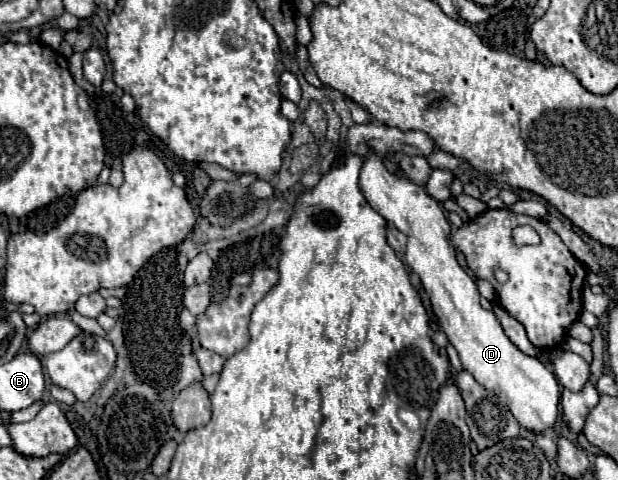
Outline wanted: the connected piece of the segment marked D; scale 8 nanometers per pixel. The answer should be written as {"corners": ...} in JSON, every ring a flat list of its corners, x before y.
{"corners":[[370,153,364,159,362,177,360,177,360,191,362,191,362,195,366,197,366,201,370,203,370,207,374,211,378,211,398,231,408,235,408,249,406,249,404,261,410,267,410,271,414,271,420,277,422,287,424,287,426,295,430,297,432,311,438,317,440,327,446,333,448,341,458,351,462,367,468,373,472,373,472,377,480,385,484,385,488,391,494,391,496,395,500,395,506,401,508,409,514,413,514,417,518,419,518,423,522,427,532,429,532,431,546,431,546,429,554,427,556,417,558,417,558,403,560,403,560,385,558,385,556,377,544,367,542,361,538,361,536,357,530,357,530,355,524,355,522,351,518,351,518,347,514,347,514,343,504,335,504,331,502,331,498,319,494,317,494,313,486,311,480,305,480,293,476,289,474,279,470,279,470,275,456,261,456,251,454,251,454,247,450,243,450,223,448,223,446,215,442,213,438,201,430,199,426,189,422,185,410,181,406,175,390,173,386,169,382,157,378,157,376,153]]}

